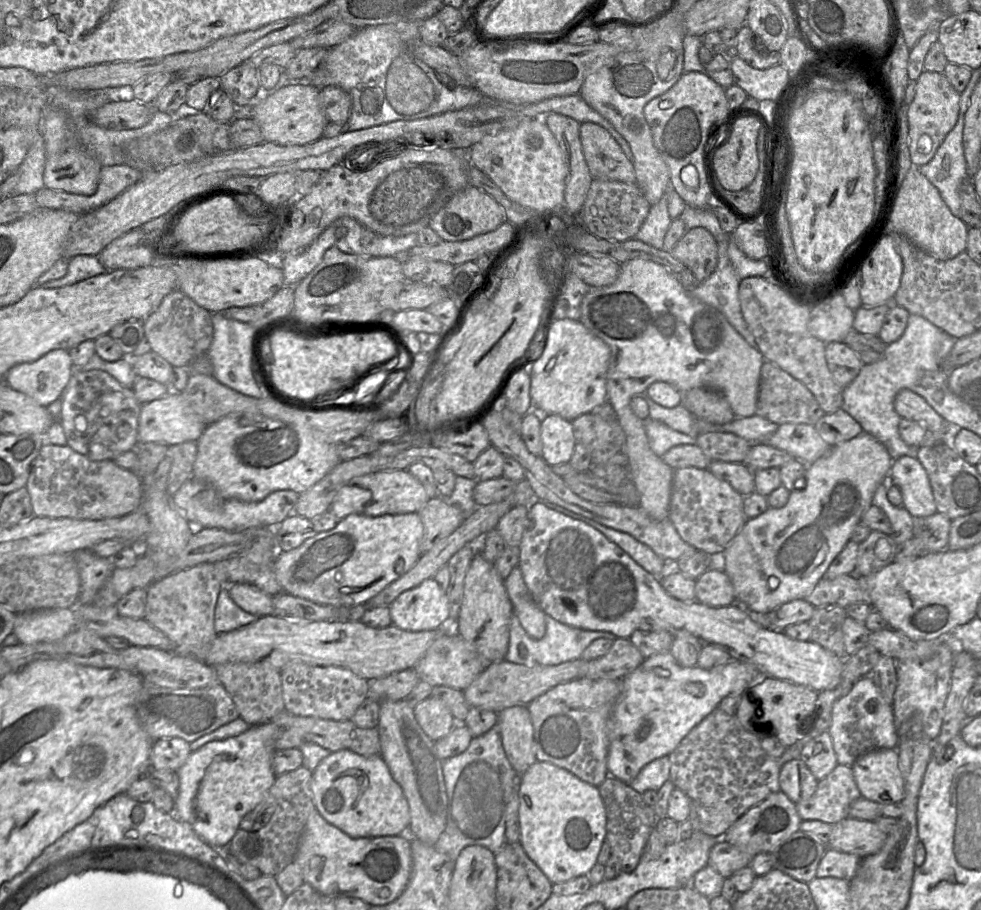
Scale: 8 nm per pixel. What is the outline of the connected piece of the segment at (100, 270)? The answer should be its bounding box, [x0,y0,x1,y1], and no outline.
[40,255,107,289]

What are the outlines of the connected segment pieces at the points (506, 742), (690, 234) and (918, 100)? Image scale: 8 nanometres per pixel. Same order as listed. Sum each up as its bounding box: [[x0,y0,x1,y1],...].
[[498,706,537,775],[670,227,718,286],[908,71,959,166]]

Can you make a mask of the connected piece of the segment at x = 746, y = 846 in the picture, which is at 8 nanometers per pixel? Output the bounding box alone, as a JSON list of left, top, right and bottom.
[720,790,801,857]

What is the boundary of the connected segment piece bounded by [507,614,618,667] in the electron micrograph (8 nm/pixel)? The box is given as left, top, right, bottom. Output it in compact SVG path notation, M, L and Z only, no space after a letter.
M514 614L510 620L510 627L512 628L513 638L509 642L507 651L507 658L510 657L513 662L527 667L533 666L554 666L568 661L578 660L582 658L584 650L596 639L608 638L616 640L618 637L605 631L591 631L579 628L573 628L562 624L550 616L545 616L546 632L542 639L532 639L524 630L521 623L515 624L515 642L514 639L514 622L520 622Z

